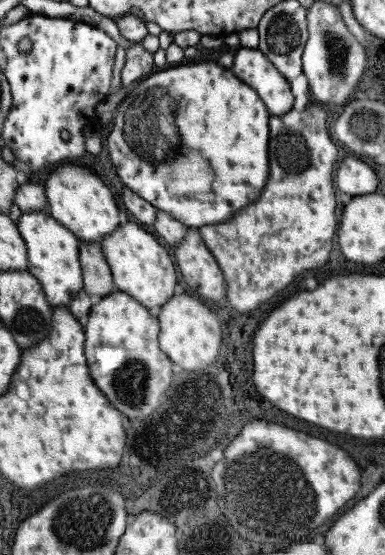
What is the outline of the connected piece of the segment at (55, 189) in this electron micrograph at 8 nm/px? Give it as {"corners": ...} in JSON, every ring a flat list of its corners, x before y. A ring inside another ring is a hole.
{"corners":[[71,162,55,168,44,182,47,213,79,241,99,241,119,225,118,209,107,186,89,170]]}

